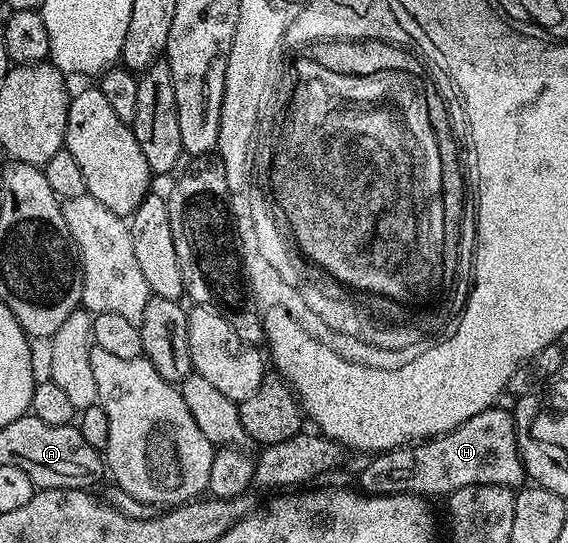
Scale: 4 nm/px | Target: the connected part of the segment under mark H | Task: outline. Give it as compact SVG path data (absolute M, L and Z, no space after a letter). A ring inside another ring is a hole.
M495 405L476 413L476 417L468 417L456 429L444 435L435 435L432 439L423 439L405 447L394 447L373 456L374 459L358 475L357 486L367 495L434 495L449 496L451 491L459 491L462 487L471 487L477 483L491 483L517 488L526 479L525 467L518 451L518 434L514 428L514 417L502 405Z

